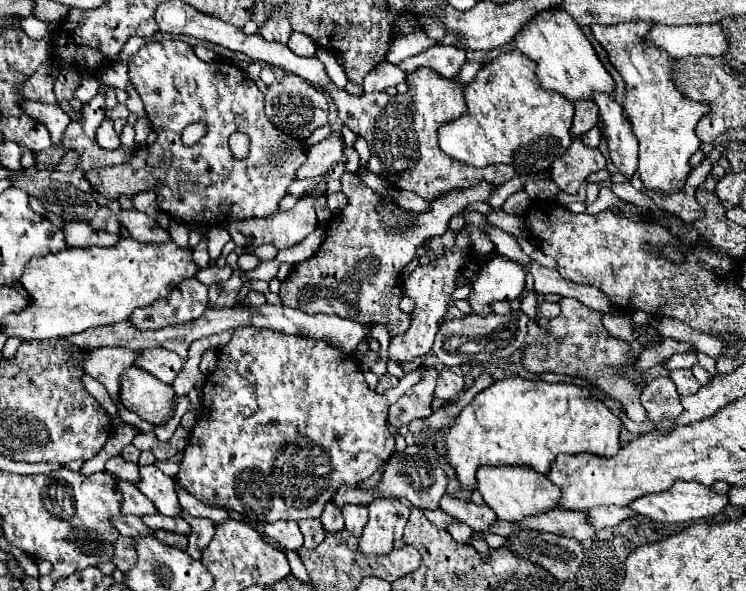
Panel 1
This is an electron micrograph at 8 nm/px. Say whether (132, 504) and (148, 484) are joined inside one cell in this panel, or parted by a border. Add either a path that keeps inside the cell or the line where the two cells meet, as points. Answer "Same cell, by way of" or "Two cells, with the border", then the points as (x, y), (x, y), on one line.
Two cells, with the border (136, 484), (139, 491), (149, 501), (153, 502), (158, 512)

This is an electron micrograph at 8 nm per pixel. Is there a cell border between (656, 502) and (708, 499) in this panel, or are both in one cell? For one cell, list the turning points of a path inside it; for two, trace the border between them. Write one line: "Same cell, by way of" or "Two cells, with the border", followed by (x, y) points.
Same cell, by way of (682, 501)

